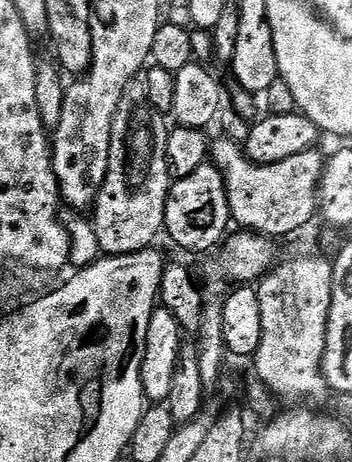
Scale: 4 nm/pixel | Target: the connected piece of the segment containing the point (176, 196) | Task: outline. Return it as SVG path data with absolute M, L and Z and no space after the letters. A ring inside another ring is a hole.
M209 161L198 165L190 177L182 177L173 182L166 201L164 231L182 250L208 251L211 247L219 248L229 234L231 223L232 214L226 197L224 174L215 163Z

